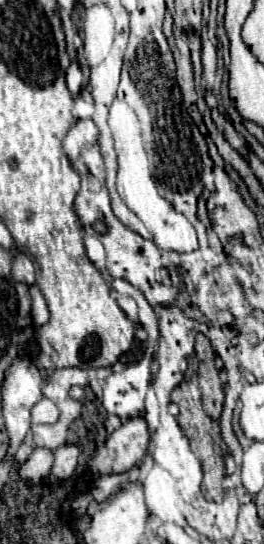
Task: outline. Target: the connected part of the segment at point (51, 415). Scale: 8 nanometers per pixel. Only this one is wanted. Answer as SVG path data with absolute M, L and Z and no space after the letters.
M43 398L35 408L33 408L33 418L35 424L53 424L59 420L59 408L55 406L55 402L51 402L49 398Z

